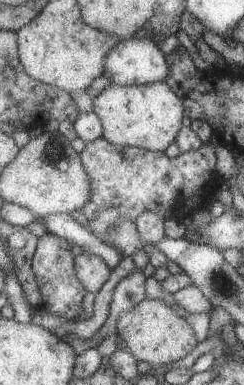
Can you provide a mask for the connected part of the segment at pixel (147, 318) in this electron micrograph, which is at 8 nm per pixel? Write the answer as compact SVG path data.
M168 298L146 299L135 310L123 312L118 320L118 334L126 348L139 360L153 367L173 365L189 357L197 349L199 341L196 331L189 324L185 314Z

